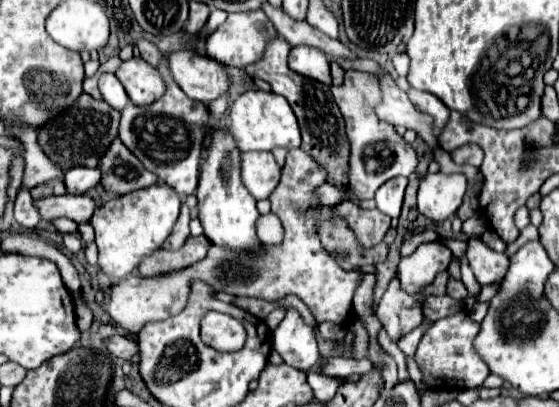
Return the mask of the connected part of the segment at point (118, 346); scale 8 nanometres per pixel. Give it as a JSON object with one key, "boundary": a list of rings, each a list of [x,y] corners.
{"boundary":[[[115,335],[104,340],[104,342],[106,342],[106,348],[108,348],[110,356],[130,360],[134,354],[138,354],[138,346],[127,336]]]}

